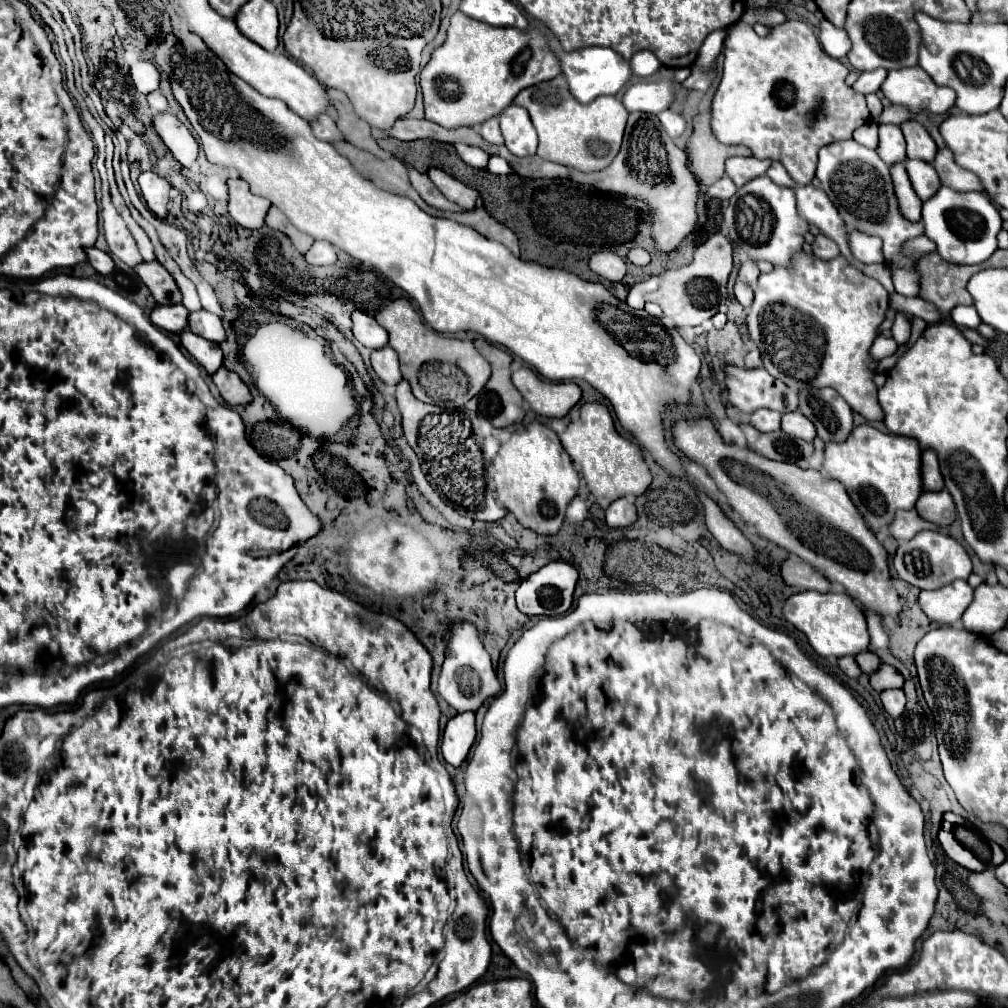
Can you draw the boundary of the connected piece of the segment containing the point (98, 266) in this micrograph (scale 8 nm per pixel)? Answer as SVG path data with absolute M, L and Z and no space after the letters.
M92 246L92 248L86 248L86 254L88 254L88 262L92 264L92 268L96 272L106 276L106 274L110 274L114 270L114 260L106 252Z

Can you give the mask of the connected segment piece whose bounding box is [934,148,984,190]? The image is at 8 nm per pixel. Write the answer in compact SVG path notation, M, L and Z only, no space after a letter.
M948 148L938 150L934 168L938 170L940 182L946 186L954 186L954 190L984 190L980 178L974 172L958 166L952 150L948 150Z

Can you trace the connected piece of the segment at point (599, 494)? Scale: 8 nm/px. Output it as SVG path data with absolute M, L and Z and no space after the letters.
M592 402L584 404L580 408L580 418L570 422L566 432L560 434L560 440L564 448L568 450L574 464L578 464L578 470L582 472L590 492L594 494L596 502L606 510L614 500L622 496L640 496L648 490L652 482L652 474L644 462L642 450L638 444L622 438L616 428L614 420L606 406Z

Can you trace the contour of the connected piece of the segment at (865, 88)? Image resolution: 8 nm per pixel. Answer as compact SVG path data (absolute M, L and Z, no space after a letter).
M878 68L874 72L862 72L860 78L854 84L854 90L862 92L862 94L878 92L880 86L882 86L882 82L886 80L886 76L888 76L888 70L882 70L882 68Z

